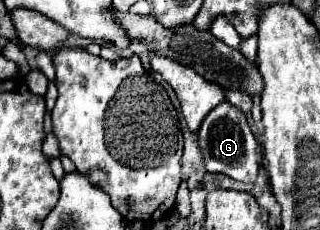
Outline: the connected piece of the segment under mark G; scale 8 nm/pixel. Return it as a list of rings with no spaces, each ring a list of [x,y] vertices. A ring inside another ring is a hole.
[[[222,102],[216,106],[200,124],[198,130],[198,146],[204,156],[204,168],[208,172],[220,172],[234,180],[242,182],[254,182],[258,176],[258,158],[256,158],[256,138],[250,132],[250,126],[244,118],[246,114],[240,112],[236,106]]]

